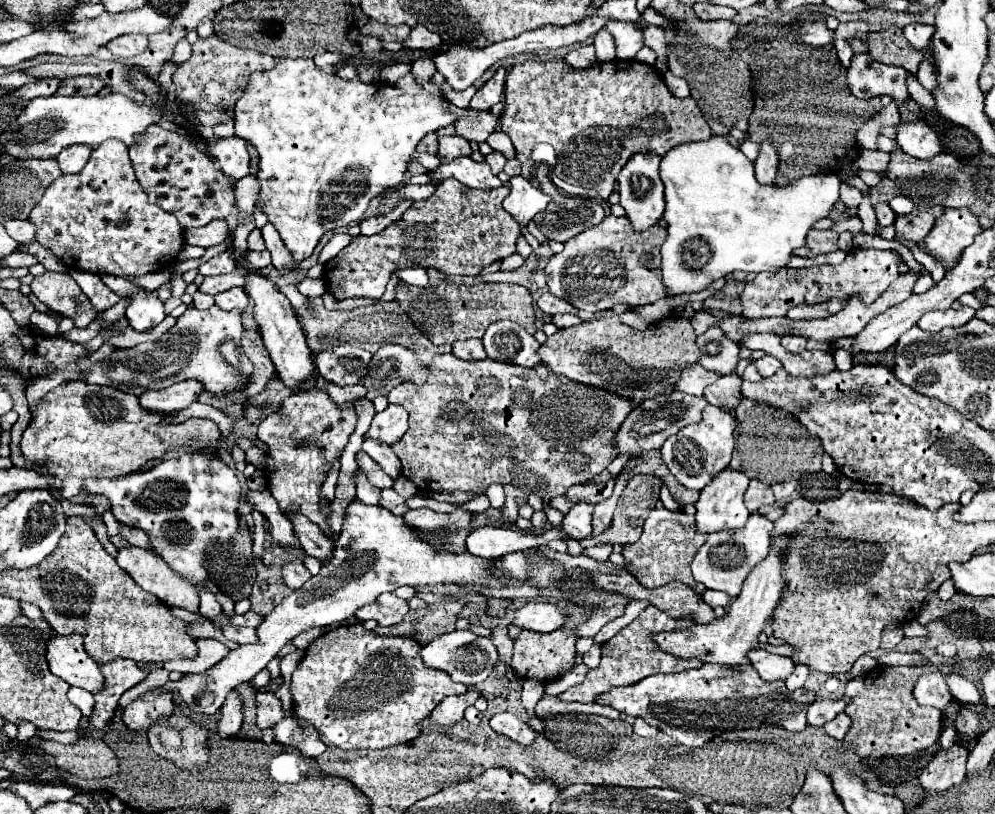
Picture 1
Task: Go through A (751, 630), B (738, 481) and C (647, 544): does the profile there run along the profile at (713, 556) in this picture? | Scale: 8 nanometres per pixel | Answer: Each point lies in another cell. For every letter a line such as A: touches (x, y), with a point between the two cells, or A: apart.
A: touches (752, 569)
B: touches (731, 528)
C: touches (691, 564)

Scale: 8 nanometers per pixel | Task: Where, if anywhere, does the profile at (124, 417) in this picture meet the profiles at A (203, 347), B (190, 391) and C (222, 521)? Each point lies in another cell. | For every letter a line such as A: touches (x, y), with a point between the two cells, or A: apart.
A: touches (110, 386)
B: touches (150, 410)
C: touches (108, 476)

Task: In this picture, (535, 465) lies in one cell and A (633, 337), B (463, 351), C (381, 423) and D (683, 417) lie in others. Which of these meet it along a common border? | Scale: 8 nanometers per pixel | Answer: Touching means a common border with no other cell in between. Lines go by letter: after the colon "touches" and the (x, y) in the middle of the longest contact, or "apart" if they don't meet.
A: touches (587, 384)
B: touches (467, 360)
C: touches (408, 420)
D: touches (617, 430)

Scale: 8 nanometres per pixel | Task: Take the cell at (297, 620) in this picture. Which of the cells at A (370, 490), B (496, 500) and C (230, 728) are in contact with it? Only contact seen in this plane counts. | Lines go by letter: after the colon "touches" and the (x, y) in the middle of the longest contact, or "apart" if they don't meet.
A: touches (365, 503)
B: apart
C: touches (225, 699)

